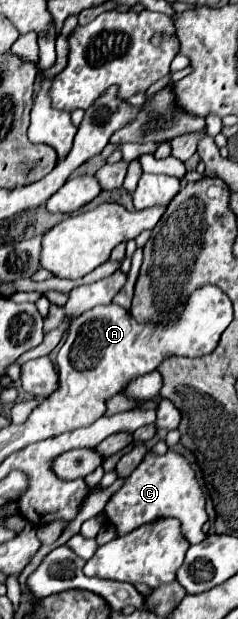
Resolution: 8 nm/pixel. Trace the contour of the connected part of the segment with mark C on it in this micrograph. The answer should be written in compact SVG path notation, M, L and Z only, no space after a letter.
M149 451L139 463L139 467L133 471L133 475L125 479L123 487L109 499L103 515L107 523L115 529L117 537L131 533L133 529L145 523L175 517L179 519L181 533L190 545L197 545L205 539L203 532L203 525L207 521L205 495L201 491L195 471L191 469L191 463L177 451L167 451L165 455L155 455L153 451Z

